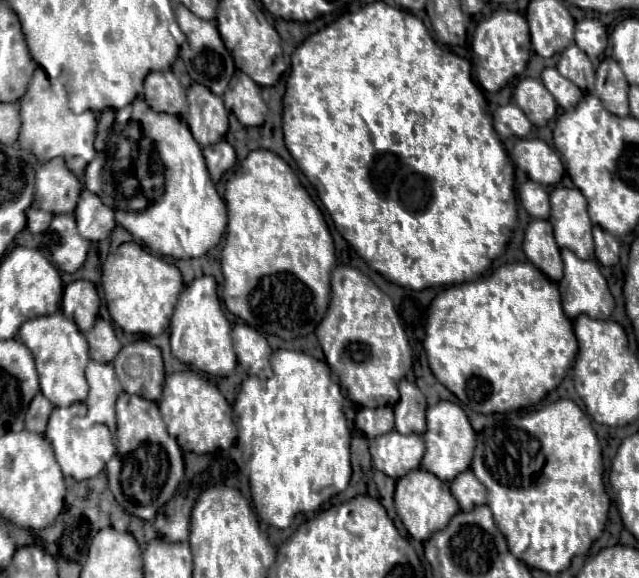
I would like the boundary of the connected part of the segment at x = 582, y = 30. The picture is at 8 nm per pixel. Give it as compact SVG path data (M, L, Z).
M585 18L575 24L575 44L591 60L597 60L607 48L607 28L597 18Z

